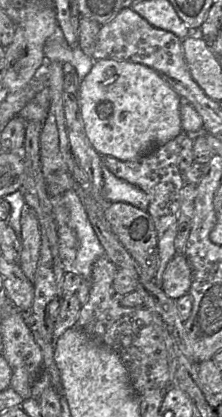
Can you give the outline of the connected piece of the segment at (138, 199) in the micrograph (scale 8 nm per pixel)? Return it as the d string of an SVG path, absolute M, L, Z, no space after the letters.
M102 162L103 196L109 203L125 202L147 212L149 197L139 187L116 177Z

